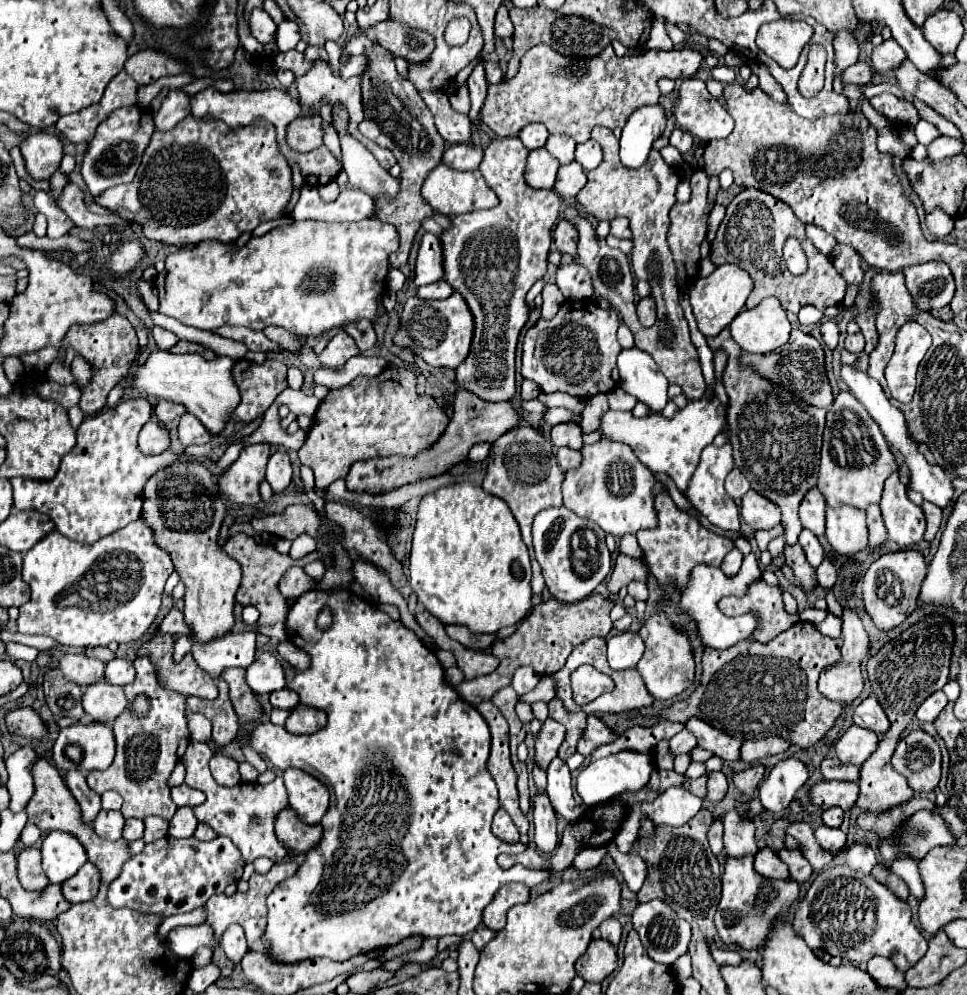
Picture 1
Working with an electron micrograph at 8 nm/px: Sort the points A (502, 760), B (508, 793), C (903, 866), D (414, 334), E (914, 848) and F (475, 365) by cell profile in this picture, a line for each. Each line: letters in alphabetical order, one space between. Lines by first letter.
A B
C
D
E
F

